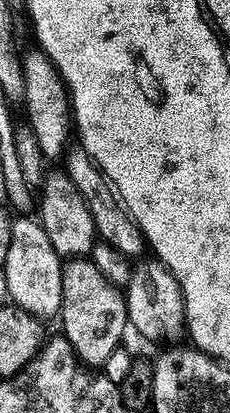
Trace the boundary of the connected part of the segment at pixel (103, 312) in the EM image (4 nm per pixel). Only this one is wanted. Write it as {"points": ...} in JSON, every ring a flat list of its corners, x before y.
{"points":[[90,259,68,260,62,266,62,272,62,336,67,338,76,358,84,366,102,367,105,359,109,359,109,355,113,355,113,351,120,348,122,341,119,340,122,339,123,332,128,332,126,300,120,290,109,279,105,279,105,275,101,275,101,271]]}

